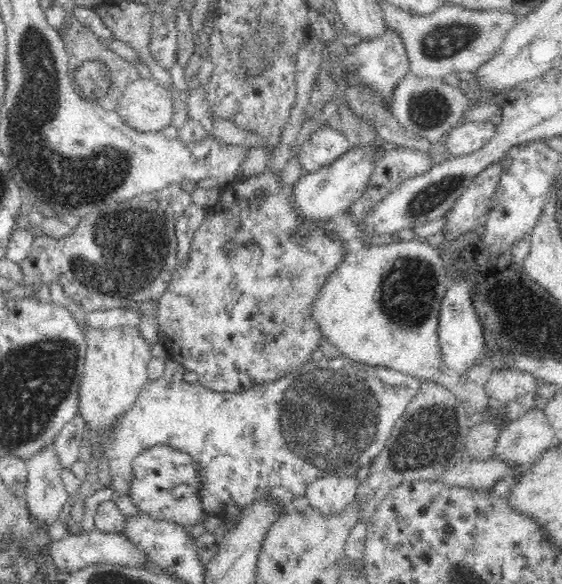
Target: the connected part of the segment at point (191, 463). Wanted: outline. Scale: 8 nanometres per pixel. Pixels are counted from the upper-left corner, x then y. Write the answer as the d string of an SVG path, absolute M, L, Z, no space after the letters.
M158 445L145 449L134 459L132 485L128 489L128 495L139 507L141 514L180 524L187 531L211 512L204 509L198 493L199 467L189 453L167 445Z

